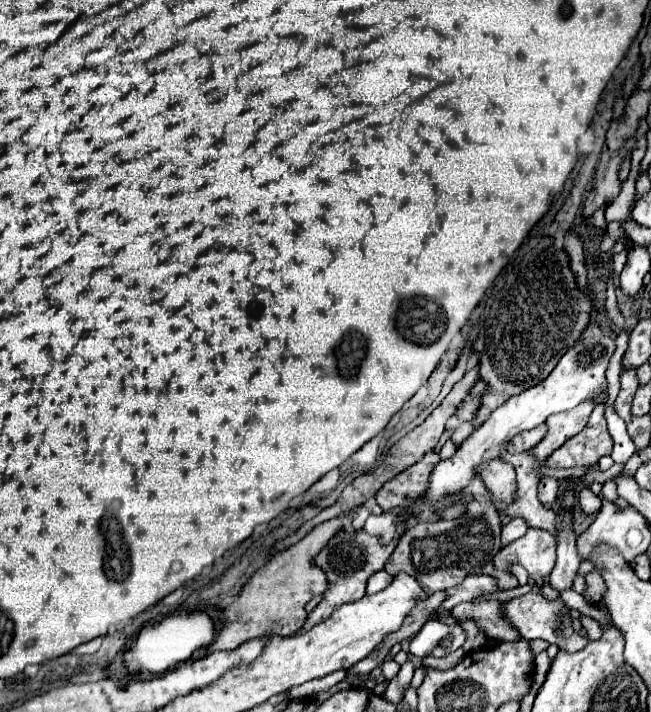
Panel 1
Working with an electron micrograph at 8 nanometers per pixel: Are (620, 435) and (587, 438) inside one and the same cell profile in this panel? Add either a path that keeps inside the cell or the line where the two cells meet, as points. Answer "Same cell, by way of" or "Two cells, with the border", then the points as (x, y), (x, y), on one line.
Two cells, with the border (608, 407), (605, 410), (605, 416), (607, 426), (609, 427), (613, 439), (613, 451), (611, 455)

